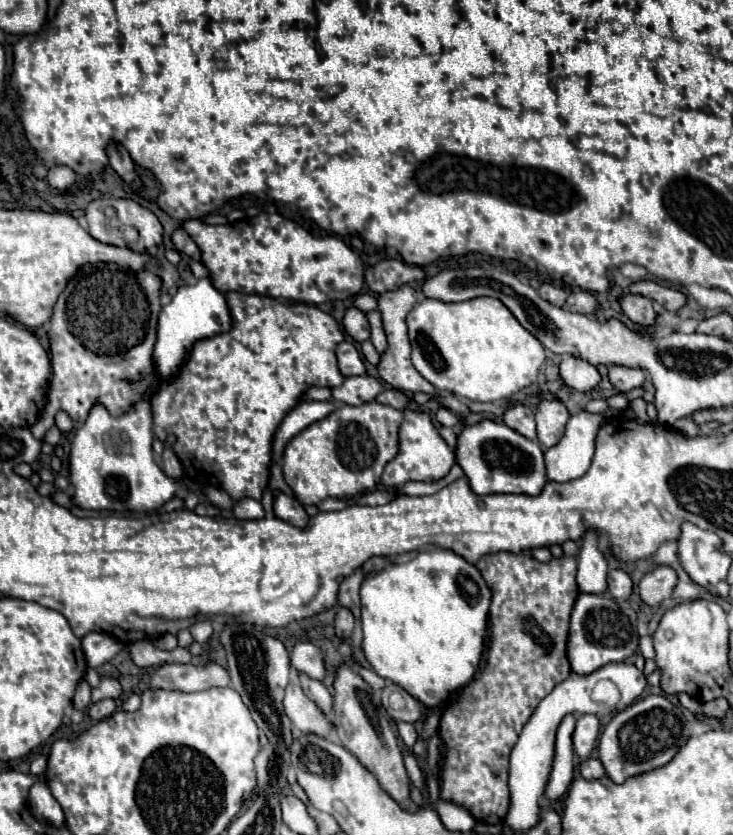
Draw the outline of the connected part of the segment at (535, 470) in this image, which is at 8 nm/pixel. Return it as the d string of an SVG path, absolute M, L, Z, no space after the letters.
M494 419L464 425L456 435L456 463L462 467L470 487L478 495L488 493L526 493L538 495L546 483L542 449L518 431Z

